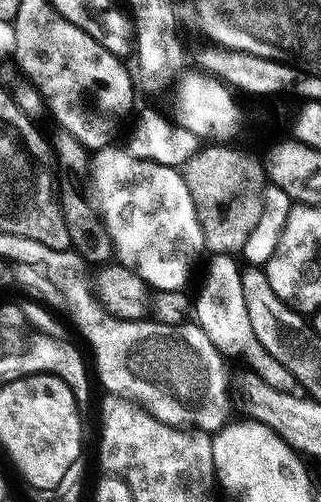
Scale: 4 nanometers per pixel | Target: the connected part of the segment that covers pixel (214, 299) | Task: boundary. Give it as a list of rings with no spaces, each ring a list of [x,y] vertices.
[[[213,253],[209,258],[200,292],[194,298],[195,323],[204,330],[223,357],[230,358],[230,355],[234,355],[242,358],[247,363],[247,369],[256,373],[268,386],[281,392],[293,391],[297,387],[293,374],[277,362],[253,333],[247,303],[244,301],[242,268],[239,261],[231,253]]]

